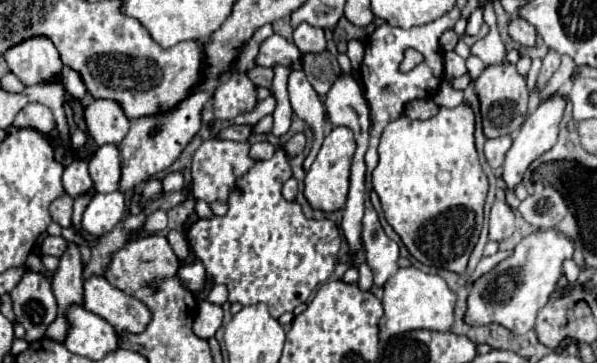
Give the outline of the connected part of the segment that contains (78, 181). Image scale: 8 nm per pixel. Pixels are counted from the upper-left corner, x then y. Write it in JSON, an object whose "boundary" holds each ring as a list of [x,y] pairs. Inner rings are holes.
{"boundary":[[[84,159],[72,161],[72,163],[66,167],[66,171],[64,171],[62,183],[64,183],[66,193],[68,193],[72,199],[88,193],[94,183],[92,183],[92,179],[90,179],[90,175],[88,175],[88,165],[86,165],[86,161],[84,161]]]}

